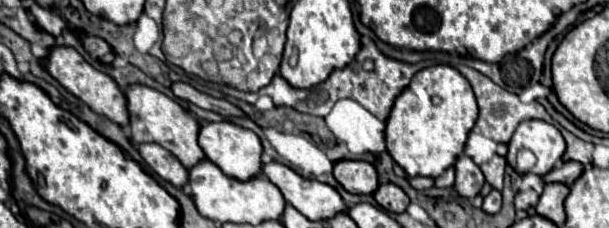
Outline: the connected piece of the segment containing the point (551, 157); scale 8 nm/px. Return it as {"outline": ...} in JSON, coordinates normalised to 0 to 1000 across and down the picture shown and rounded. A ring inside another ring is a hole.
{"outline":[[[890,522],[857,531],[844,575],[834,627],[834,680],[831,680],[834,724],[844,741],[847,741],[847,671],[857,645],[870,654],[880,680],[883,706],[870,750],[880,768],[897,768],[923,697],[923,671],[929,662],[929,627],[920,575]]]}

